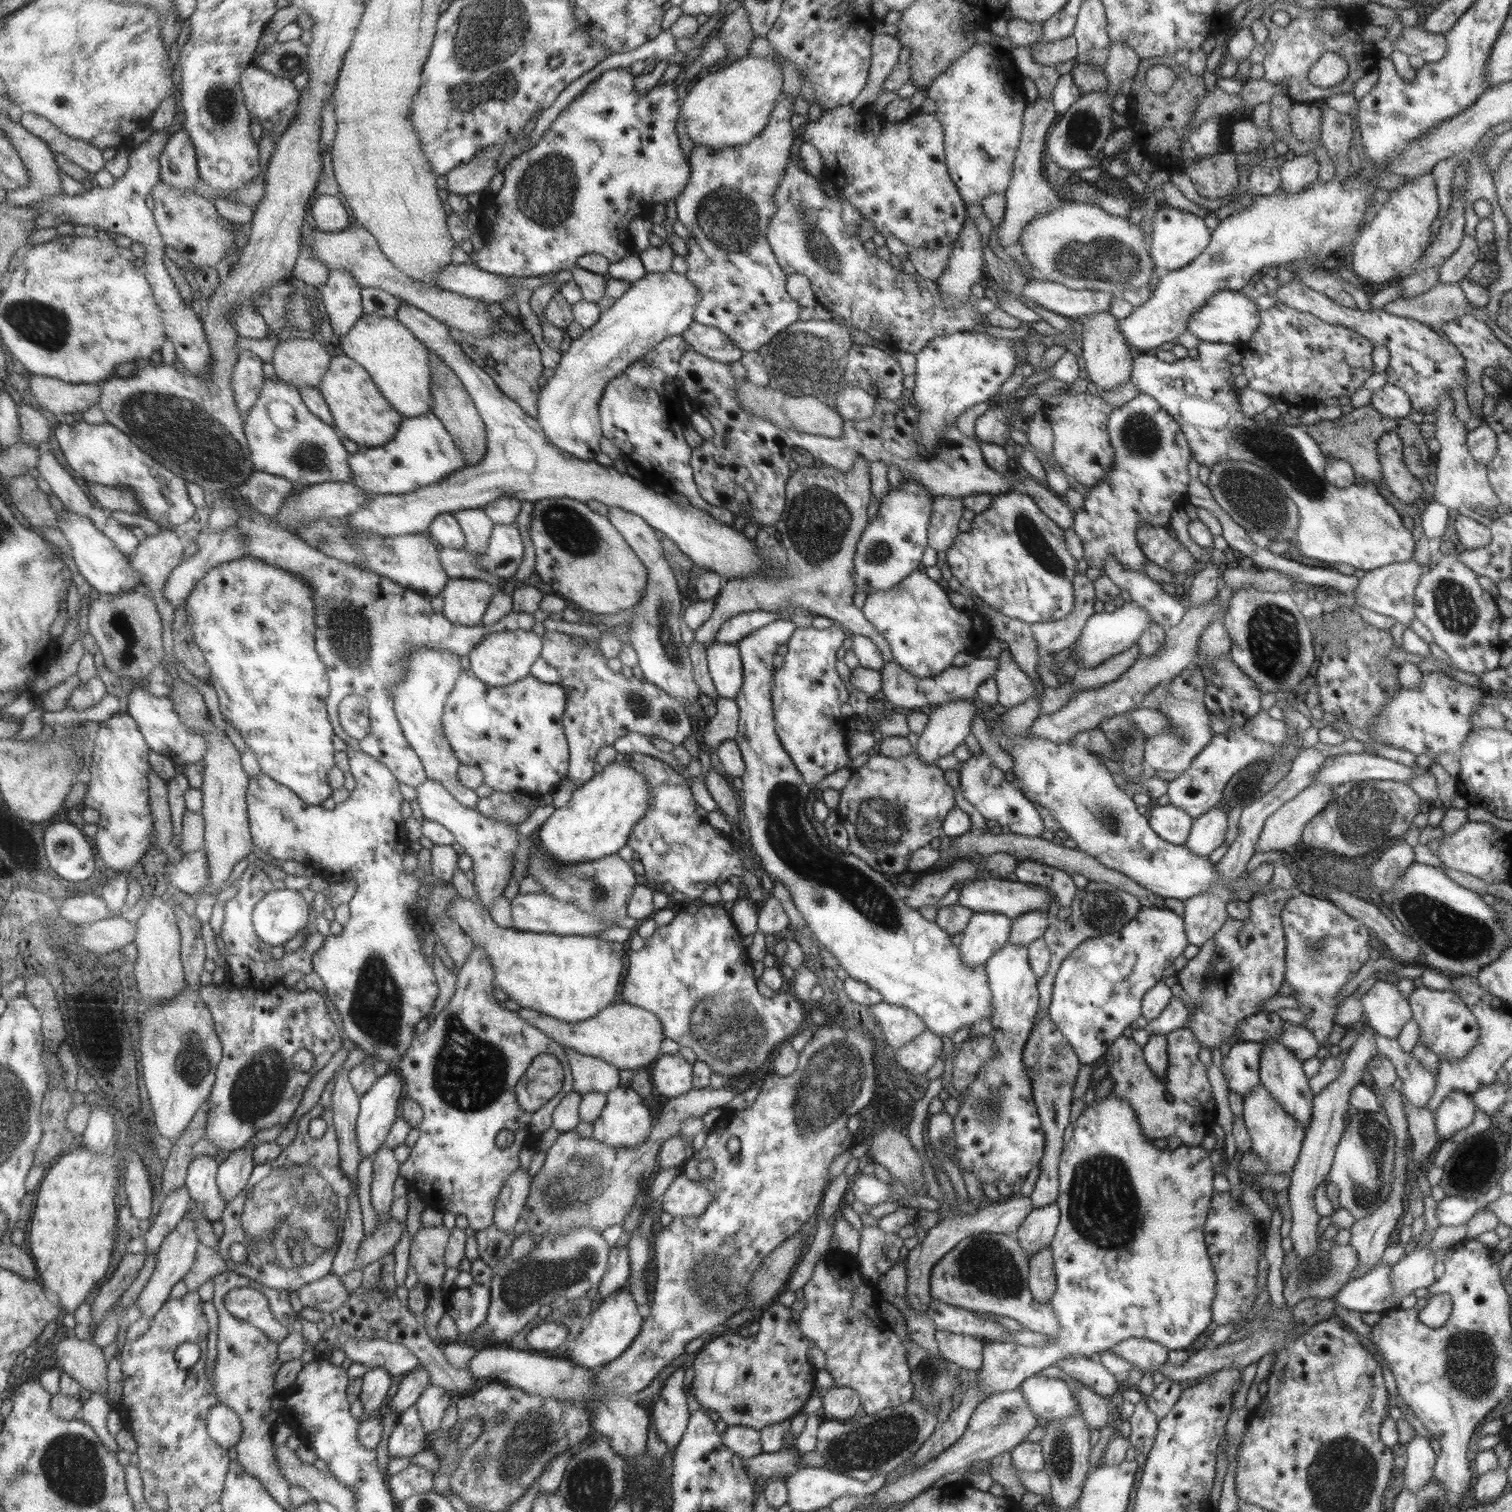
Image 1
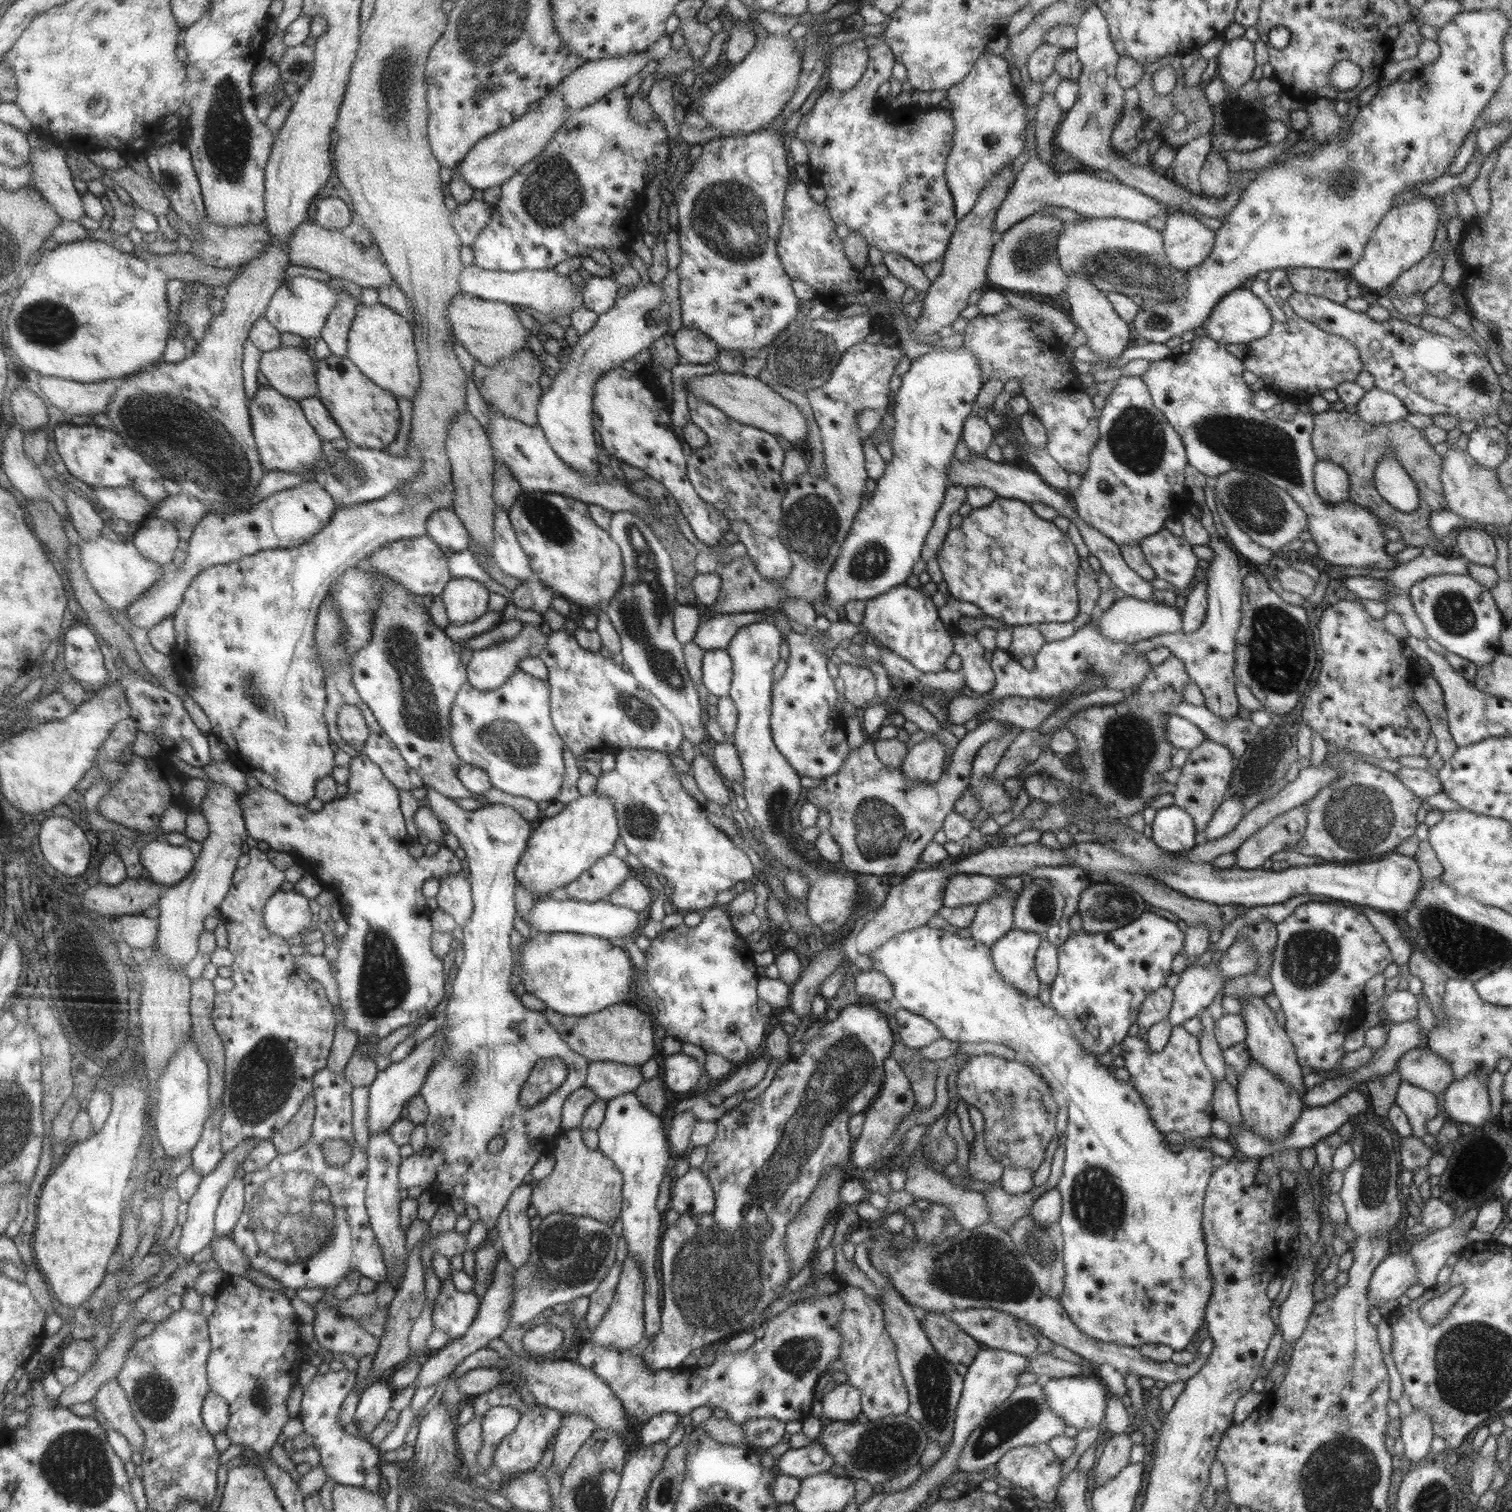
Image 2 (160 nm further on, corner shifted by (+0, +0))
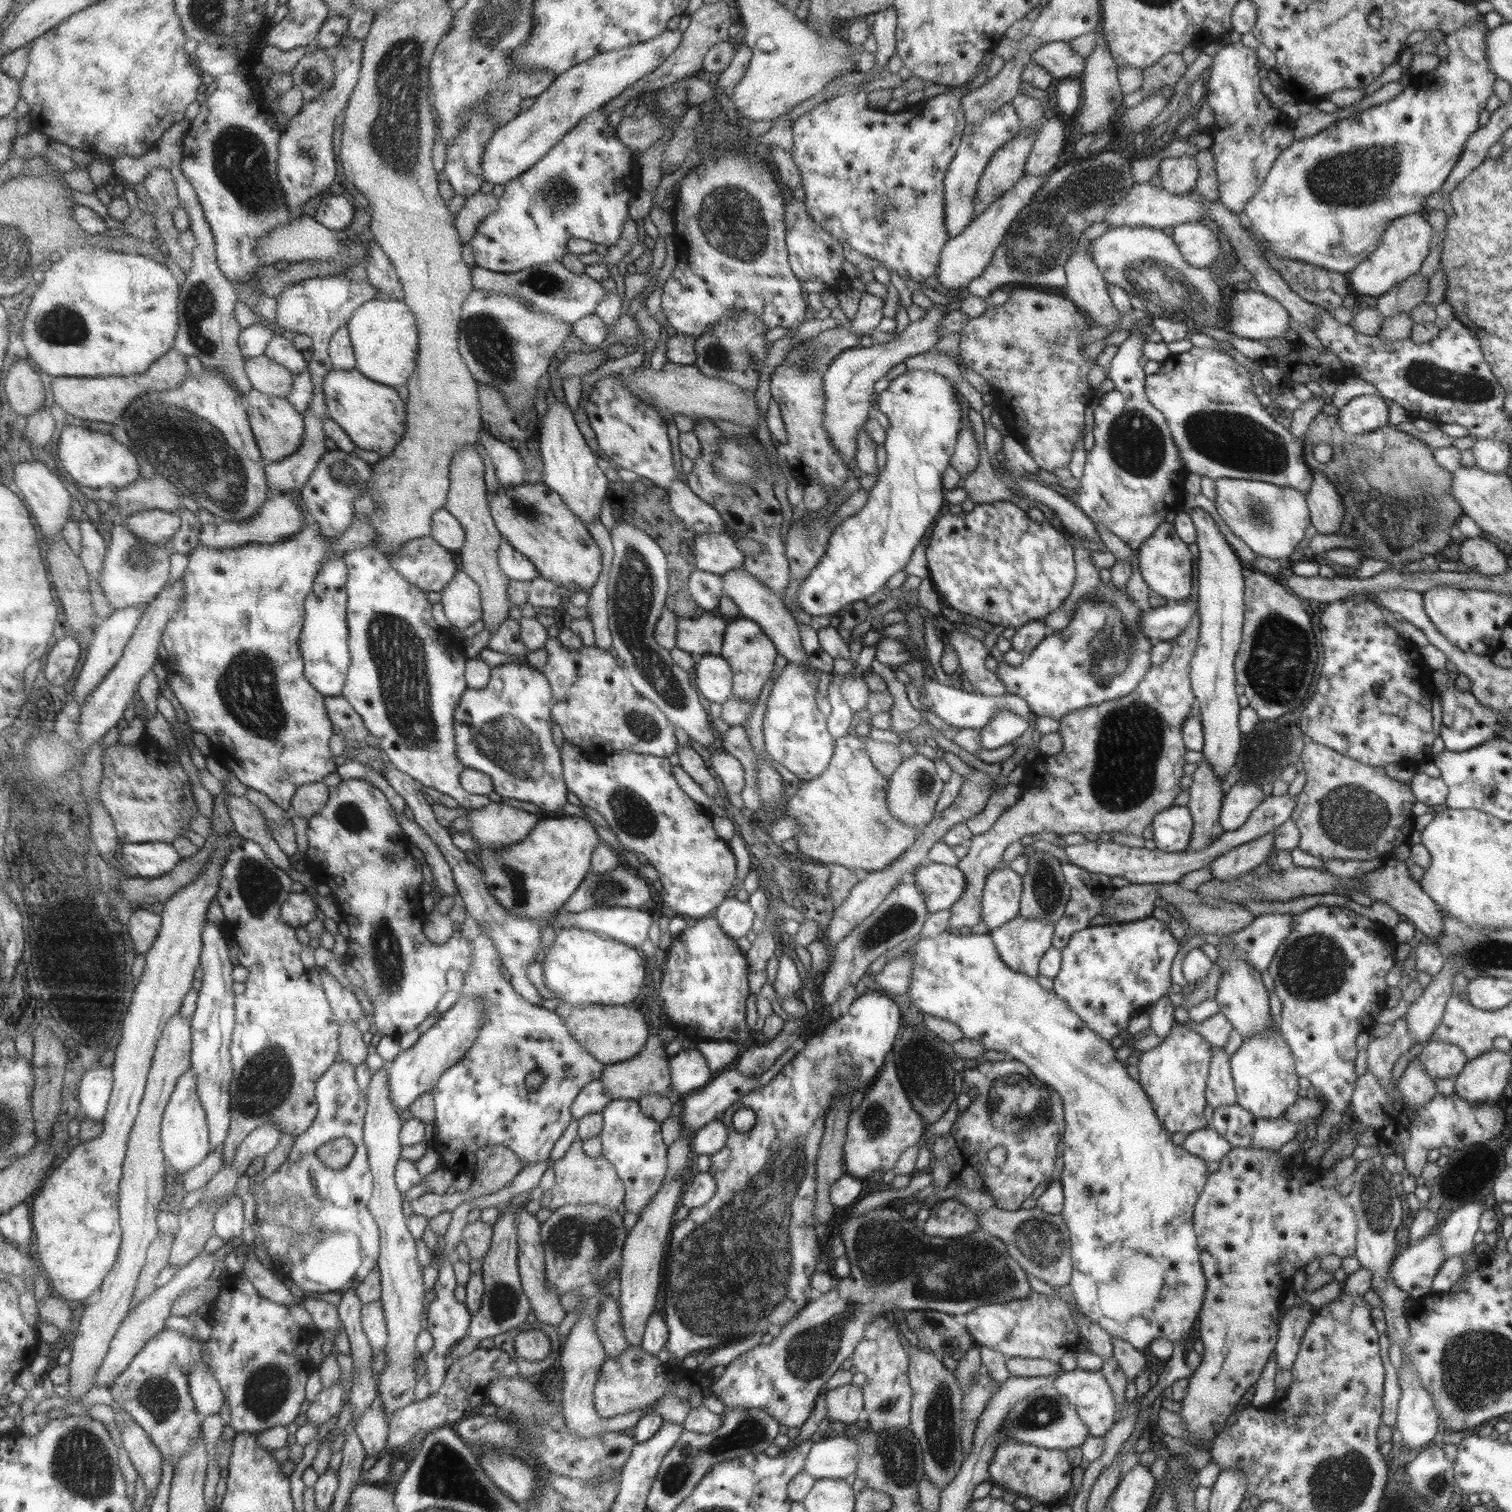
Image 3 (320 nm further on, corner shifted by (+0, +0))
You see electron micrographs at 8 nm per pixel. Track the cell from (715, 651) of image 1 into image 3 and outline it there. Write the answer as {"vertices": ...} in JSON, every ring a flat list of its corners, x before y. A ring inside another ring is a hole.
{"vertices":[[705,654,696,658,695,684,704,703,722,705,732,695,732,672,720,655]]}

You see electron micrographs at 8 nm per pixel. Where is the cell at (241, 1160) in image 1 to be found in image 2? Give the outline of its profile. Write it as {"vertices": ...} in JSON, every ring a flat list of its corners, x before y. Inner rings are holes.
{"vertices":[[234,1177,227,1183,223,1194,219,1197,214,1212,214,1234,218,1236,230,1234,244,1206,243,1181]]}

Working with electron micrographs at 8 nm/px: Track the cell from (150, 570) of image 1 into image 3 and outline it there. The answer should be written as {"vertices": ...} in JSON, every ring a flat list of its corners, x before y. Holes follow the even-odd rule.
{"vertices":[[159,509,134,512,124,522,139,540,150,545,166,545,180,528,180,518,177,513]]}

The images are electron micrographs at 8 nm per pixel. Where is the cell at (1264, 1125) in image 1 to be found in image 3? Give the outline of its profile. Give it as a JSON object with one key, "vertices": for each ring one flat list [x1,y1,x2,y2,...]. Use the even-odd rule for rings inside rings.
{"vertices":[[1280,1028,1253,1033,1242,1039,1239,1048,1230,1054,1230,1074,1236,1092,1236,1103,1257,1118,1279,1118,1286,1106,1299,1098,1295,1059]]}

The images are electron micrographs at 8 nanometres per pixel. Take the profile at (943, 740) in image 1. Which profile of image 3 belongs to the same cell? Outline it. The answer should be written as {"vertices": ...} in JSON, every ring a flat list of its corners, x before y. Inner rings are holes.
{"vertices":[[919,753,908,756,899,763,899,766,888,778,885,796,887,811,903,824,919,828,928,825,935,812,935,805,943,785,945,784,935,773,933,761]]}

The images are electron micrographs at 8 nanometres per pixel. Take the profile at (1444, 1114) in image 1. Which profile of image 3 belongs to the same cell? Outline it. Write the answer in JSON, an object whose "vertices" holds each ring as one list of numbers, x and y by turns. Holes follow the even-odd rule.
{"vertices":[[1494,1048,1483,1051,1479,1056,1468,1060,1463,1071,1454,1078,1454,1093,1470,1103,1493,1103,1500,1100,1502,1092,1507,1084,1511,1067,1511,1055]]}

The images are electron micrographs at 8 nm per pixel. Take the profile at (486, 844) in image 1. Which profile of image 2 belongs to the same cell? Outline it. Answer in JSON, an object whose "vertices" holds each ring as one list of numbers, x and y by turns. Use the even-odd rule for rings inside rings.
{"vertices":[[430,787,424,789,427,808,446,825,449,834,457,838,459,847,465,851,473,908,465,926,462,926,464,959,456,970,451,996,438,1021,437,1029,444,1034,444,1048,436,1061,432,1062,418,1092,428,1112,422,1122,426,1130,426,1147,402,1159,398,1183,401,1189,425,1185,424,1191,428,1190,439,1205,450,1204,451,1198,463,1200,465,1206,471,1205,477,1209,479,1220,490,1230,496,1226,499,1213,511,1191,522,1184,523,1177,529,1174,537,1158,553,1146,561,1129,563,1103,569,1094,584,1086,588,1060,569,1048,541,1011,525,1008,521,998,513,994,509,986,509,978,513,973,509,933,513,929,513,914,516,912,513,907,515,864,527,847,531,833,529,821,521,818,513,808,501,804,486,804,477,810,463,810,455,800,446,798],[542,1058,563,1060,567,1076,550,1099,524,1107,518,1101,519,1091,531,1068],[499,1135,504,1140,502,1149,497,1154,489,1154,487,1141]]}

